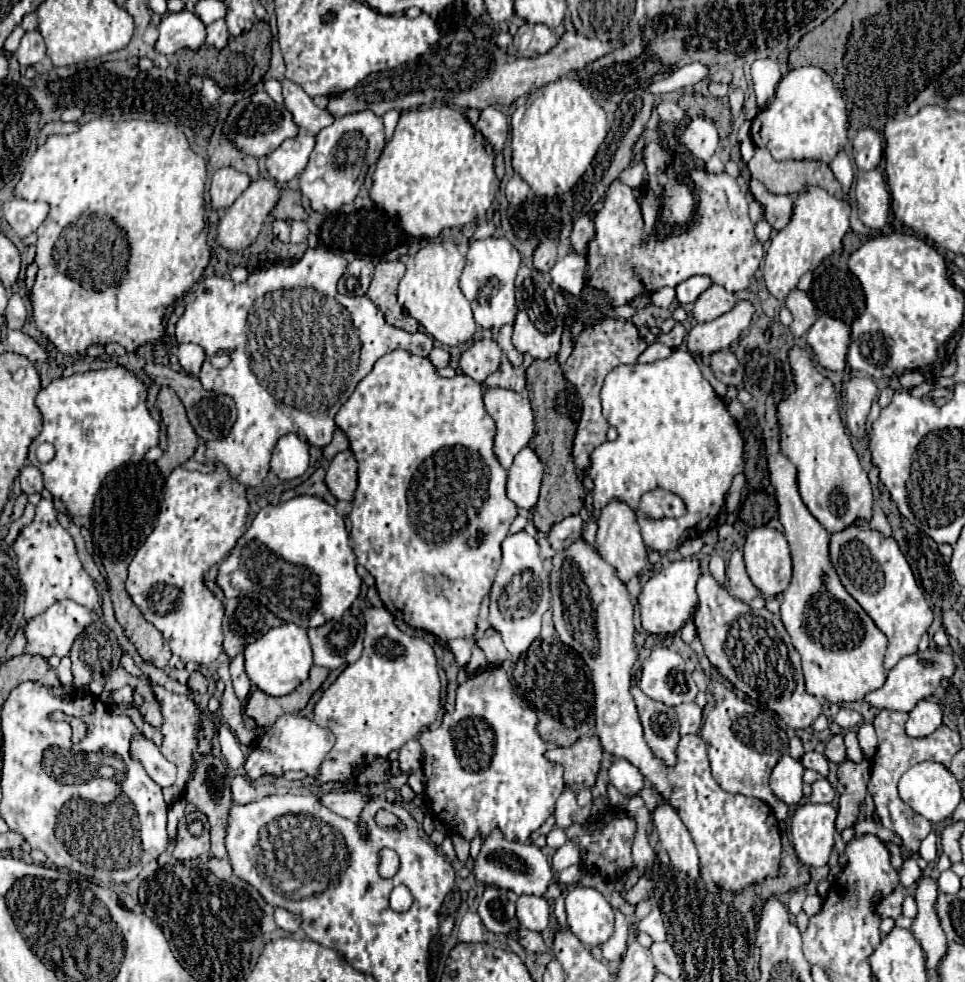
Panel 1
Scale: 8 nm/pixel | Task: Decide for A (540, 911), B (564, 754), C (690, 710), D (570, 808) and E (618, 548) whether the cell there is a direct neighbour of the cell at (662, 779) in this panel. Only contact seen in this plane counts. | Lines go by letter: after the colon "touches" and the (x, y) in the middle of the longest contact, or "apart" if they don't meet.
A: apart
B: touches (599, 741)
C: touches (690, 733)
D: apart
E: touches (609, 565)

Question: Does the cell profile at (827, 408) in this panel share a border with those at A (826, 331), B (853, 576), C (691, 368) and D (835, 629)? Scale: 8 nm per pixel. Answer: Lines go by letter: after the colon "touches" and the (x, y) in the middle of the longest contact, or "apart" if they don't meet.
A: touches (812, 356)
B: touches (849, 526)
C: apart
D: touches (800, 495)

